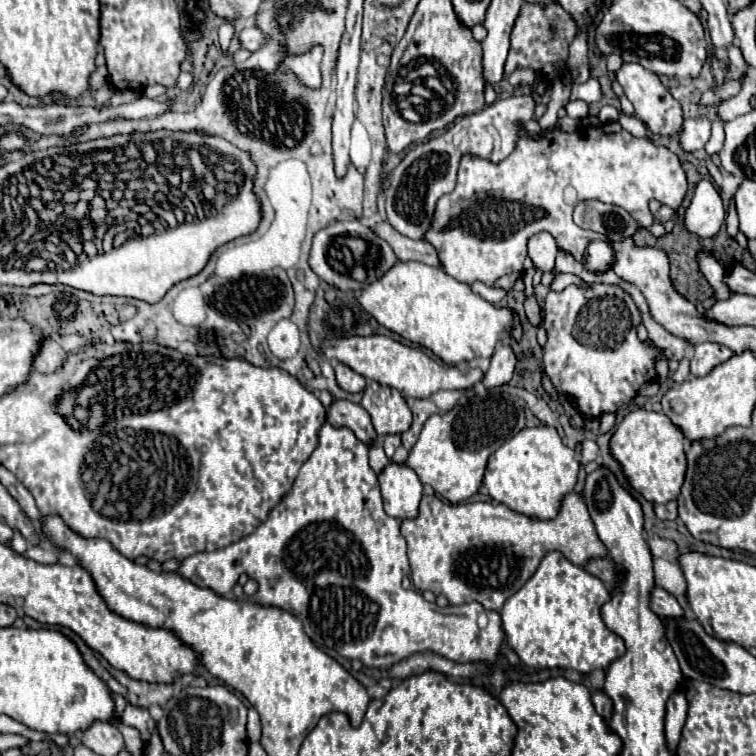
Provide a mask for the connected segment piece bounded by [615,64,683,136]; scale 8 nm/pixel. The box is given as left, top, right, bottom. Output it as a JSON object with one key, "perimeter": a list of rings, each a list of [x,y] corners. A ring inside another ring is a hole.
{"perimeter":[[[623,64],[617,72],[617,82],[623,86],[625,96],[629,98],[629,102],[635,106],[635,116],[653,132],[659,136],[673,136],[677,132],[677,128],[681,126],[683,114],[681,114],[681,106],[679,102],[669,94],[669,90],[661,84],[661,80],[645,70],[641,64]]]}

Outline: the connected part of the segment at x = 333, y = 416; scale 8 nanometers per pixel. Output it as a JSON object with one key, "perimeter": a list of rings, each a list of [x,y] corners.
{"perimeter":[[[333,400],[327,410],[327,422],[335,428],[353,430],[355,436],[367,446],[371,446],[373,438],[377,436],[369,420],[369,414],[359,404],[353,404],[349,400]]]}

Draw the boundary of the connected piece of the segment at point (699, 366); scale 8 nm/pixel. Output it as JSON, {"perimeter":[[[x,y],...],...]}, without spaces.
{"perimeter":[[[703,342],[695,346],[695,354],[691,358],[691,374],[693,376],[705,376],[709,374],[717,364],[729,360],[733,352],[727,346],[715,344],[715,342]]]}

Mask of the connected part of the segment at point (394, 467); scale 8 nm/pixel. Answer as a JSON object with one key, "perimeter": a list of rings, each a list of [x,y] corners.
{"perimeter":[[[389,462],[379,474],[379,488],[383,496],[385,512],[393,518],[413,518],[417,516],[419,500],[423,496],[423,486],[419,476],[407,464]]]}

